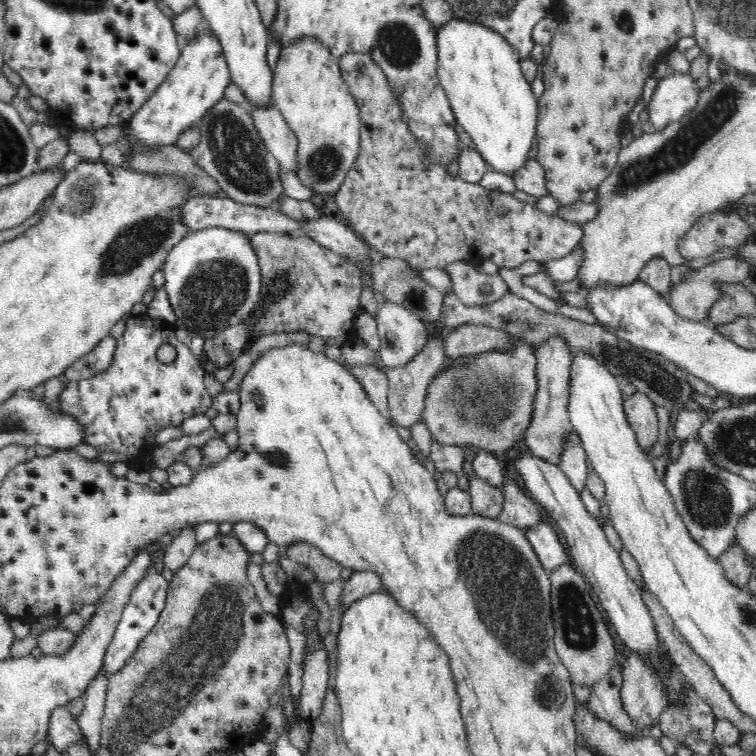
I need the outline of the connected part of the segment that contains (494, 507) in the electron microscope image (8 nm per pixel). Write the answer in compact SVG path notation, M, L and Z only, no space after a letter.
M464 474L462 482L470 493L473 514L499 519L504 505L502 486L501 488L494 488L480 477L472 478L469 483L469 480L465 480L466 477L467 474Z

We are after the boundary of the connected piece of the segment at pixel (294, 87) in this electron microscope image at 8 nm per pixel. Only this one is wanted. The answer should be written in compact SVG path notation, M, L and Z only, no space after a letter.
M305 36L282 46L272 76L274 105L298 138L298 170L293 172L312 192L338 192L345 174L359 155L361 118L356 100L341 74L339 59L332 56L330 49L323 42Z

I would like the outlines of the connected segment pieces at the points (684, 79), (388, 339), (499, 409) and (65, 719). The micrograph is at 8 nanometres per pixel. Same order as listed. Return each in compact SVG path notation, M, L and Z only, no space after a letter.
M675 72L670 77L660 79L653 96L646 104L649 121L656 130L666 128L680 120L699 104L701 92L692 73Z
M387 300L378 304L375 314L382 362L398 367L415 359L428 342L428 330L422 319L403 306Z
M512 337L512 348L482 352L473 356L459 357L456 366L450 366L435 376L428 386L424 412L420 421L426 423L434 442L454 445L470 450L486 450L502 458L504 452L512 450L525 430L531 425L533 402L537 389L536 349Z
M58 707L52 710L50 728L48 728L48 740L53 743L55 749L62 753L70 748L74 742L80 742L85 738L83 732L66 707Z

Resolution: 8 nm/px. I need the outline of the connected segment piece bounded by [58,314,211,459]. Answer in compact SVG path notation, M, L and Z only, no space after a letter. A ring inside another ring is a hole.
M147 314L130 316L125 322L122 336L117 339L114 356L108 370L96 374L94 378L70 381L58 397L59 410L79 422L83 428L84 443L93 446L96 451L124 453L143 459L144 455L157 448L156 434L160 430L178 426L191 416L204 414L211 406L211 396L204 385L205 370L188 346L176 339L174 326L168 326ZM161 344L171 344L176 348L177 357L173 362L164 364L158 361L156 350Z

